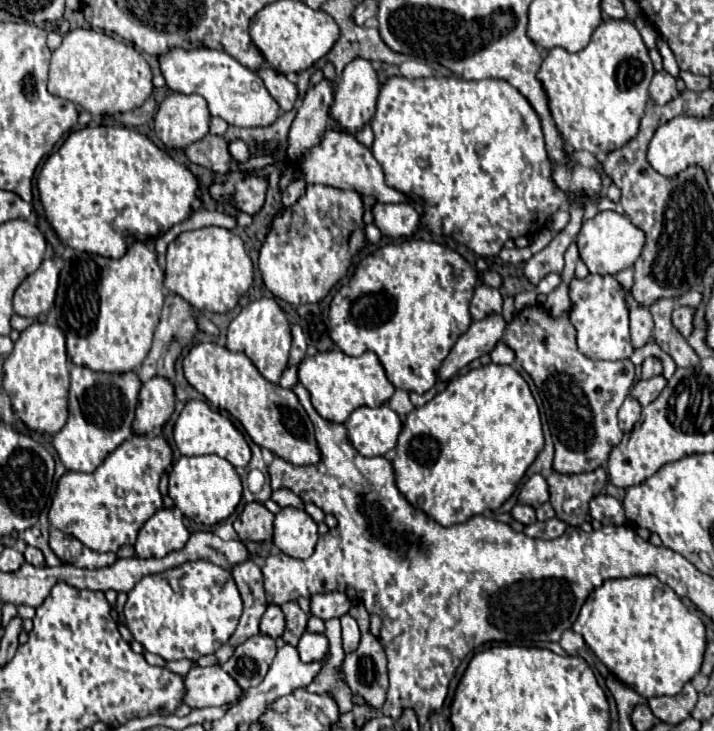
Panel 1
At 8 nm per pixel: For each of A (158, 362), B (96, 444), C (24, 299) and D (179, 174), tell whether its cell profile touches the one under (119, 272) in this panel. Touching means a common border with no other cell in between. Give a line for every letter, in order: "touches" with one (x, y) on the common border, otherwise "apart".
A: touches (153, 331)
B: touches (100, 370)
C: touches (56, 288)
D: touches (110, 256)

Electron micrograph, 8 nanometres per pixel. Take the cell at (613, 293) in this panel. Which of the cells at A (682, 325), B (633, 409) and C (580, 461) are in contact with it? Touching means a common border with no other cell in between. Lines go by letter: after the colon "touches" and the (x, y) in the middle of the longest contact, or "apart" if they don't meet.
A: apart
B: apart
C: touches (585, 354)

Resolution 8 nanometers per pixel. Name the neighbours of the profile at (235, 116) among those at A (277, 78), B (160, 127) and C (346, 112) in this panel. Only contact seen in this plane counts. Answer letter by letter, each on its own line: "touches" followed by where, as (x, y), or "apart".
A: touches (269, 91)
B: touches (195, 94)
C: apart

